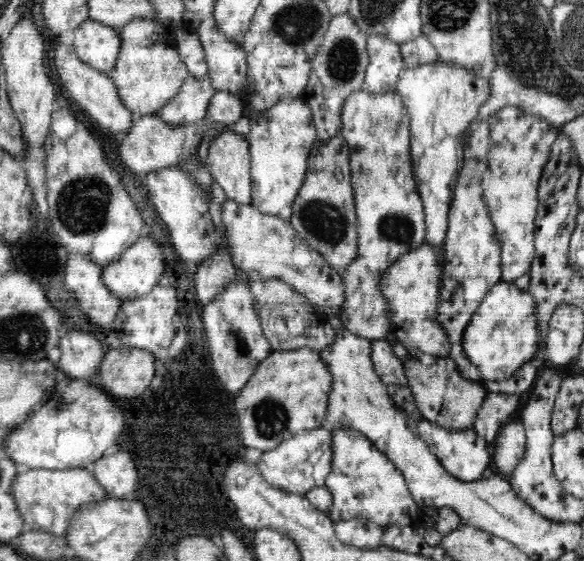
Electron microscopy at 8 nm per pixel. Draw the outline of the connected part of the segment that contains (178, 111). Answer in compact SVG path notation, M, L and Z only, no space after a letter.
M190 75L179 93L158 111L158 116L173 127L201 122L207 113L212 95L215 95L209 76L197 79Z

